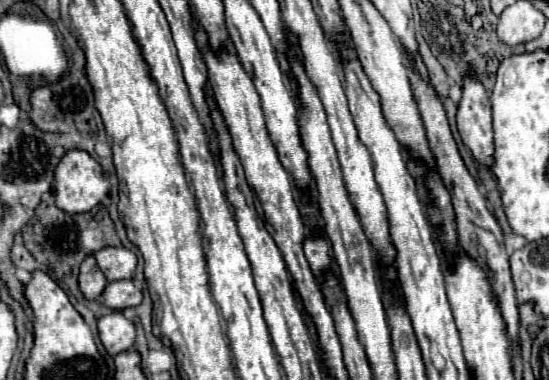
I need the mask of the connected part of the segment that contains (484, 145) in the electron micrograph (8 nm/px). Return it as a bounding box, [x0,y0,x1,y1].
[458,77,494,171]

